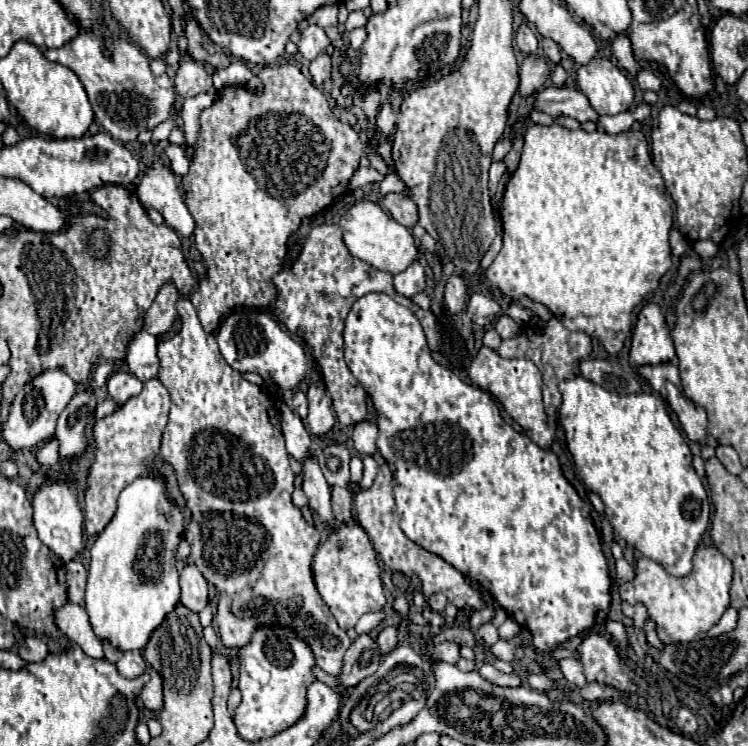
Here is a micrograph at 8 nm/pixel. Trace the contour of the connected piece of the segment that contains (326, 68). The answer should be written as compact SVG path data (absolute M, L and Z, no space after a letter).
M322 52L320 56L316 56L310 62L310 74L312 74L316 86L322 86L322 82L330 78L330 56L326 52Z

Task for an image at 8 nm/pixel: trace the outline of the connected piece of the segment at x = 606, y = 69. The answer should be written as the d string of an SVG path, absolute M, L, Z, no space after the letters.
M606 58L580 66L576 72L576 82L598 114L620 114L632 106L632 82Z

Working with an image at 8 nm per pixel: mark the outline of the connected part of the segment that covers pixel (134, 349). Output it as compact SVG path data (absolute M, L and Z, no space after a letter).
M140 330L128 344L126 364L130 374L136 376L140 382L154 378L160 366L156 356L156 338L146 330Z

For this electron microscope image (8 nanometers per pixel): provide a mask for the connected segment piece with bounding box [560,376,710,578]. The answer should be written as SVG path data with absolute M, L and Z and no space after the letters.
M576 376L574 380L564 380L560 384L560 392L562 392L562 406L560 406L560 424L566 432L566 446L574 458L574 464L576 464L576 472L578 476L582 478L582 482L602 498L604 502L604 514L606 518L610 518L610 524L614 528L614 534L624 538L628 544L632 544L636 550L640 550L646 558L658 562L668 574L672 576L686 576L690 570L692 570L692 556L708 528L708 522L710 522L710 504L708 504L708 498L706 498L706 490L702 486L702 480L696 476L694 472L694 466L692 466L692 454L690 454L690 448L688 444L684 442L682 434L676 430L676 426L672 424L670 416L668 416L668 410L666 410L666 404L662 398L654 396L654 394L626 394L626 396L620 396L620 394L614 394L614 392L608 392L604 390L602 386L598 384L592 384L590 380L584 380L582 376Z

